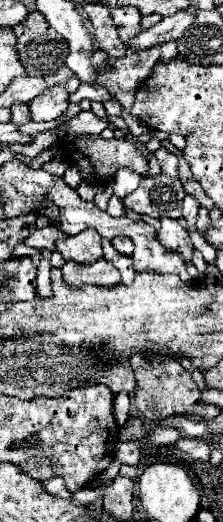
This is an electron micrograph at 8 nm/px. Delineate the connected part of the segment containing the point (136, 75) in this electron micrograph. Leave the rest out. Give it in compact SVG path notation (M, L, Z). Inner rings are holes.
M154 46L150 50L126 50L124 58L110 62L114 66L114 70L104 72L102 62L106 58L106 54L96 50L92 56L92 62L100 74L96 86L108 86L112 90L112 94L122 102L126 112L130 112L132 102L134 102L134 90L148 78L158 56L160 56L160 46Z

